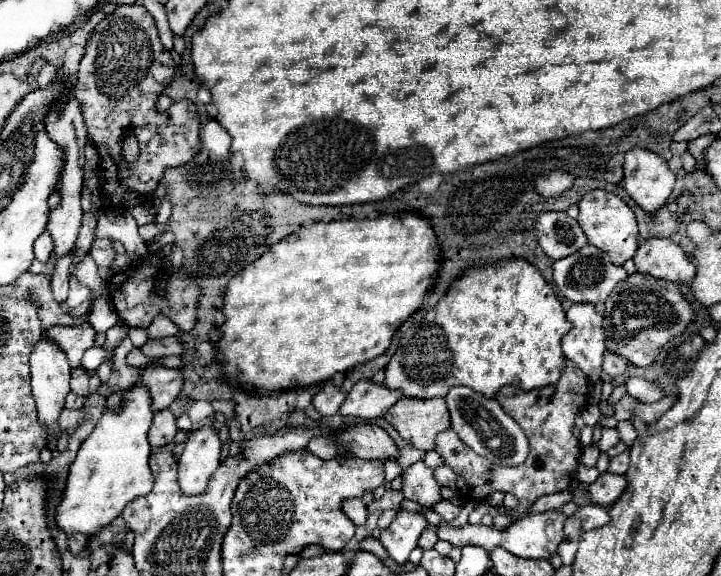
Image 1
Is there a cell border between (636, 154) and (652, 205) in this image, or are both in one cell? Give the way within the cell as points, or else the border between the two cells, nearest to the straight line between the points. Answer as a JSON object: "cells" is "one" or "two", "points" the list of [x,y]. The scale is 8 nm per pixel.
{"cells":"one","points":[[644,165],[647,184],[655,201]]}

